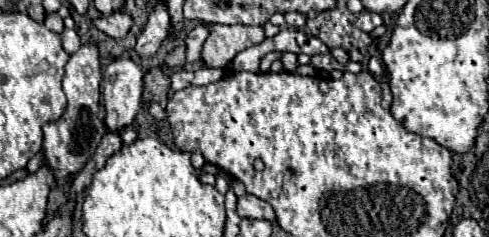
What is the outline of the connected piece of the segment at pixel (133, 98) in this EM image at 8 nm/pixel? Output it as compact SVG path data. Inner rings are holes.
M115 59L105 73L103 73L103 101L105 101L105 125L109 133L119 133L125 127L129 127L141 109L141 81L143 81L143 69L133 61L133 59Z

